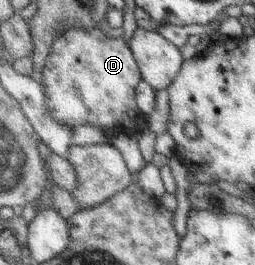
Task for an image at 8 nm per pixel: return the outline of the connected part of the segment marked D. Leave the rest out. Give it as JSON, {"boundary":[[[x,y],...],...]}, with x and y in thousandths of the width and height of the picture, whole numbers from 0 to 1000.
{"boundary":[[[294,98],[216,155],[161,264],[161,321],[180,366],[188,430],[278,487],[314,472],[392,479],[404,491],[518,491],[549,438],[525,392],[525,325],[549,313],[549,279],[525,204],[482,140],[416,143],[392,109]]]}

